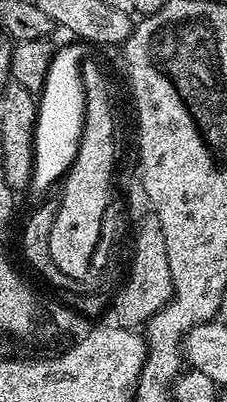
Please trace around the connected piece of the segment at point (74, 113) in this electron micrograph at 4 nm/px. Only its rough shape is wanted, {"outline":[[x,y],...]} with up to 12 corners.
{"outline":[[82,42],[60,46],[38,96],[31,189],[70,169],[82,138]]}

